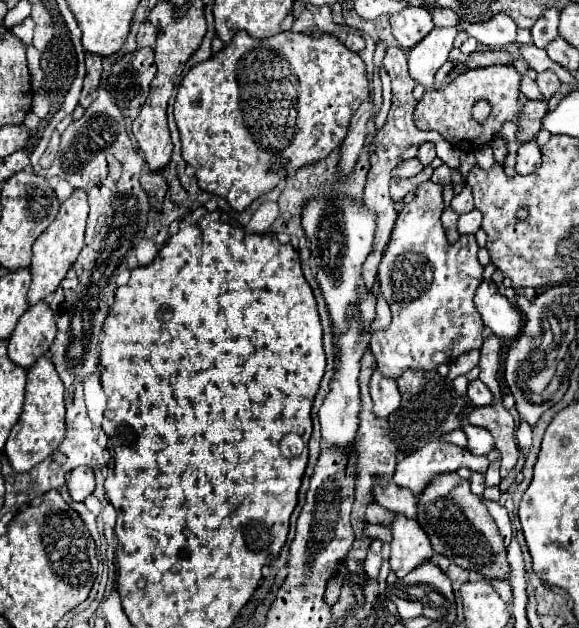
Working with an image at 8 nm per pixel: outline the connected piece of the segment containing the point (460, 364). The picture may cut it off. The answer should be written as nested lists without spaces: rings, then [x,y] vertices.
[[[471,350],[465,354],[462,354],[459,358],[457,358],[457,360],[455,360],[455,362],[450,363],[446,380],[451,382],[460,375],[466,375],[468,371],[478,365],[479,359],[479,350]]]

